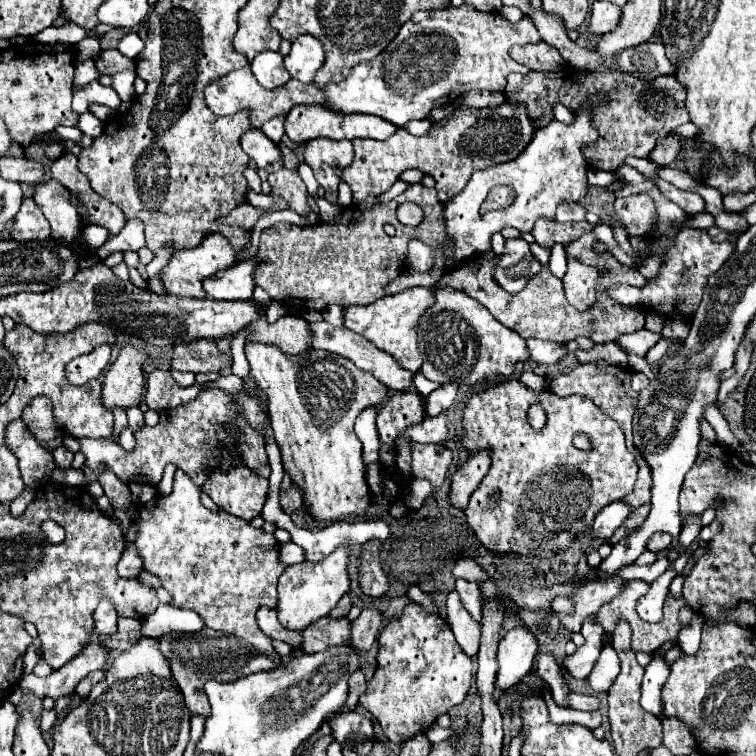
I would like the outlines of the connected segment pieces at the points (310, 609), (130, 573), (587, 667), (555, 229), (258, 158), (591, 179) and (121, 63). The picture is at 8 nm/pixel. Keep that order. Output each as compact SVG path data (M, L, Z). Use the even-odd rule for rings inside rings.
M341 544L321 562L301 562L285 568L285 572L279 576L279 606L277 606L279 622L285 628L289 630L307 628L315 620L327 616L339 604L339 600L349 592L351 580L347 566L349 566L351 548L353 544Z
M127 544L123 552L123 558L117 564L117 572L121 578L137 578L139 572L143 570L143 560L139 558L137 550L133 544Z
M594 615L586 618L582 624L580 633L587 636L587 642L575 650L575 654L567 656L563 666L573 674L577 680L585 680L593 668L593 664L599 658L599 652L603 648L603 628L593 624Z
M545 216L537 218L537 224L533 228L533 238L541 246L553 246L555 242L569 244L571 240L577 240L585 232L589 232L593 226L589 222L573 222L573 224L559 224L557 220L549 220Z
M253 128L241 136L241 148L255 160L257 168L265 168L267 172L275 172L283 168L281 152L275 142L271 142L261 130Z
M593 168L587 170L587 178L589 184L595 184L595 186L611 186L617 182L617 176L613 172L601 172Z
M116 49L102 51L95 59L95 65L101 75L108 76L112 76L125 69L135 69L135 62L121 55Z

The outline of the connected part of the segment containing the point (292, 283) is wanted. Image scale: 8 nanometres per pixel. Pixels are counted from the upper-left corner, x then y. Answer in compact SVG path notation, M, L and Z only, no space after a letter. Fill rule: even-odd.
M413 184L401 196L393 198L391 202L377 204L373 210L357 210L357 206L347 206L331 224L319 222L303 228L287 222L275 224L261 232L261 244L257 252L261 266L255 270L255 284L261 286L273 300L293 308L317 306L317 310L323 310L331 304L341 308L351 304L367 306L383 298L383 288L401 274L409 238L417 236L425 244L435 244L445 238L441 210L443 204L437 200L435 188ZM403 202L415 202L423 208L425 218L413 232L405 230L407 226L397 222L395 210ZM385 222L399 226L395 236L385 234Z

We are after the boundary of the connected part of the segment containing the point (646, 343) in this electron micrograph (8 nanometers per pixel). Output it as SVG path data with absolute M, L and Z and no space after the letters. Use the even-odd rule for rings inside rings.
M641 328L639 332L635 332L635 334L621 334L617 340L615 340L615 344L619 344L627 354L635 354L635 356L645 356L647 354L647 350L653 346L653 344L657 344L661 340L661 334L657 334L657 332L651 332L651 330L647 330L647 328Z

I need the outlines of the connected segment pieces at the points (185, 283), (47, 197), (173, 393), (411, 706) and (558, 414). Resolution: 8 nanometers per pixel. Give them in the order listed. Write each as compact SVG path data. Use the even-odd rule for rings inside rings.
M209 234L205 236L205 240L191 248L191 250L179 250L173 254L171 262L161 270L161 280L167 288L169 294L175 296L189 296L189 298L205 298L205 290L203 290L203 280L213 276L219 270L227 270L235 264L239 252L243 248L233 248L233 244L229 244L229 240L225 240L225 236L221 234Z
M45 180L35 186L33 198L49 220L53 238L63 244L73 244L77 232L81 232L81 220L69 202L69 190L65 190L57 180Z
M153 370L147 378L147 406L155 408L155 410L165 410L165 408L175 408L179 404L185 404L193 398L197 398L197 394L203 388L197 388L195 384L189 388L181 388L169 372L165 370Z
M409 604L401 618L391 620L379 636L379 654L377 654L377 672L367 684L365 694L359 698L359 704L367 708L377 722L381 724L385 736L391 742L405 742L415 734L427 730L439 714L449 712L453 706L461 704L471 686L473 658L465 656L459 648L449 624L433 614L427 614L419 604Z
M507 380L471 396L463 414L463 422L465 448L477 452L489 446L493 450L493 464L489 468L489 474L473 492L465 514L469 526L475 530L483 546L495 548L495 552L517 552L525 556L549 558L555 552L569 548L571 540L591 526L595 514L601 508L627 496L637 482L637 462L625 446L623 430L615 420L609 420L609 416L605 416L589 398L559 398L553 392L535 394L519 380ZM533 402L541 402L547 412L547 424L541 430L531 428L527 422L527 408ZM577 434L585 434L591 440L593 448L577 450L573 446L573 436Z

